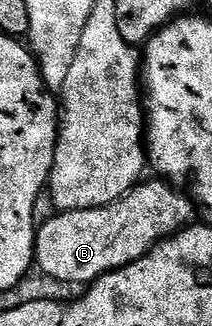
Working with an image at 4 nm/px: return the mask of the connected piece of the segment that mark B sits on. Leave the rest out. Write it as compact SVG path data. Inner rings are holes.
M142 181L124 195L122 199L116 199L114 203L108 203L102 207L88 207L78 211L57 211L53 213L46 223L42 222L37 229L37 240L35 241L36 270L42 271L49 279L57 283L82 283L88 285L99 277L111 273L120 267L131 265L131 261L139 261L149 252L156 243L161 243L184 231L186 227L194 222L195 203L188 194L176 191L174 184L169 181L157 181L161 183L148 183Z

